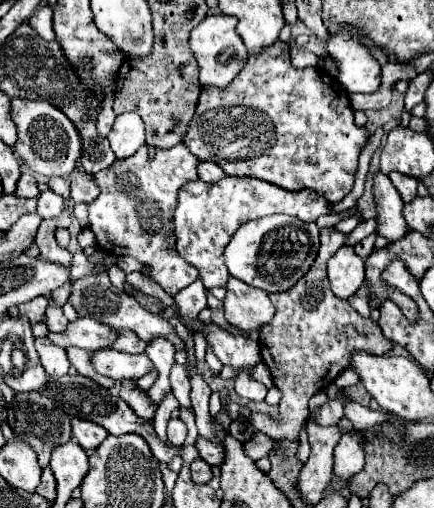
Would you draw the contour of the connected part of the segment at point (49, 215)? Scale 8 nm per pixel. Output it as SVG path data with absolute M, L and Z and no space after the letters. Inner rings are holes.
M44 192L38 196L38 214L42 220L56 220L64 212L64 198L54 192Z

